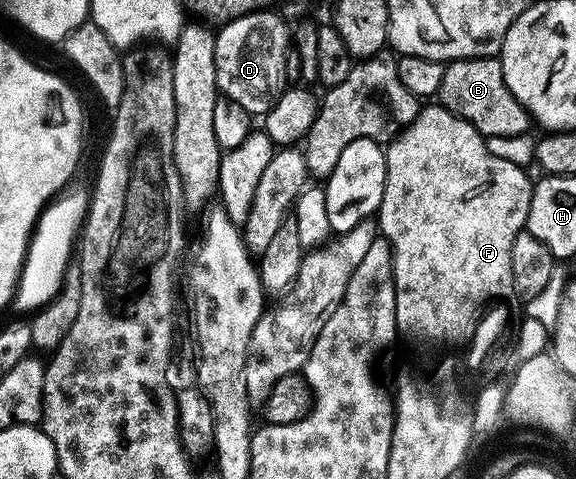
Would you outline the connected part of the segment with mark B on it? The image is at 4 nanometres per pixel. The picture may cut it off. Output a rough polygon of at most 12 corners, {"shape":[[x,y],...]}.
{"shape":[[501,61],[445,63],[436,98],[486,138],[532,126]]}

